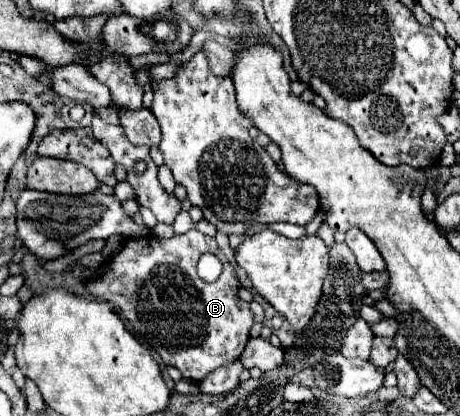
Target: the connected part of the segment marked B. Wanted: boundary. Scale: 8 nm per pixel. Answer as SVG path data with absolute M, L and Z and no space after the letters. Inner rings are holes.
M189 230L187 234L173 236L169 240L155 236L127 240L121 252L113 256L113 260L105 262L101 276L87 284L89 294L101 300L111 300L115 304L119 316L125 318L133 330L141 332L141 336L153 346L153 350L161 356L161 360L167 366L175 366L183 374L183 378L195 382L207 376L207 372L211 372L213 368L239 360L243 348L249 342L253 312L249 310L249 302L239 298L237 294L239 288L241 282L229 260L217 248L215 238L205 236L199 230ZM205 252L215 254L223 262L223 272L215 284L207 284L197 276L197 262Z

